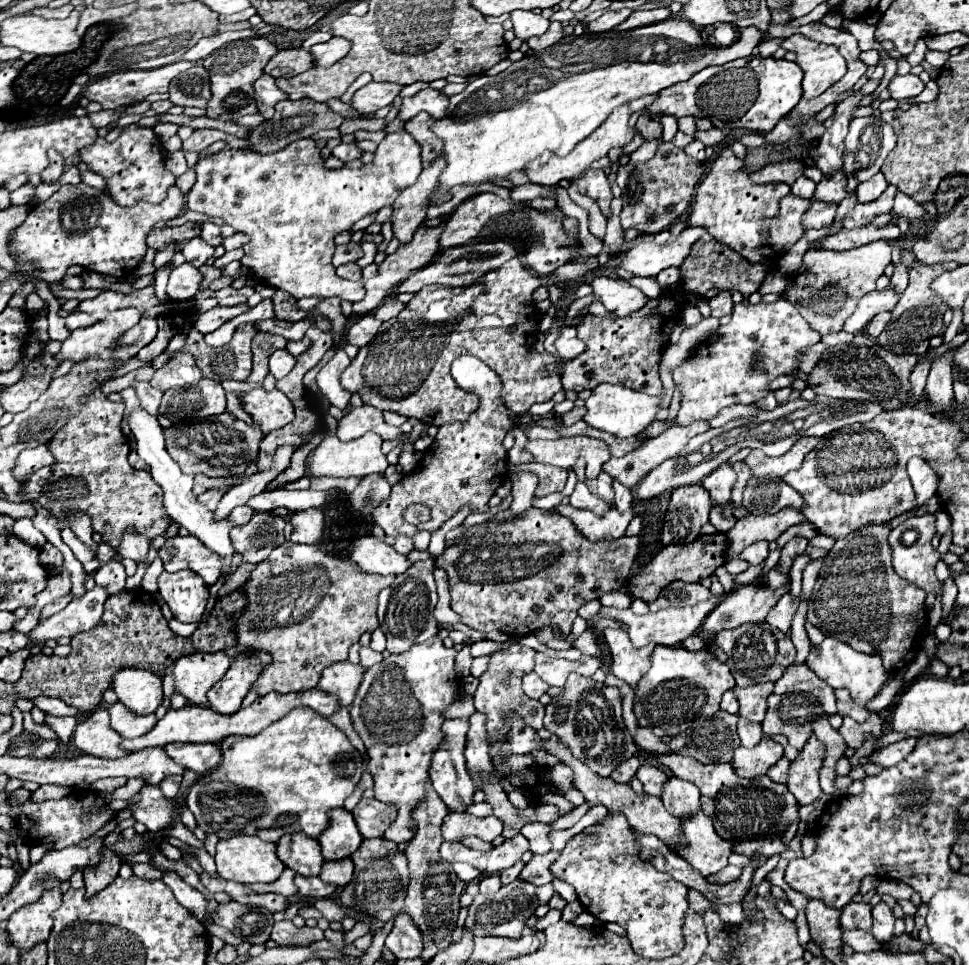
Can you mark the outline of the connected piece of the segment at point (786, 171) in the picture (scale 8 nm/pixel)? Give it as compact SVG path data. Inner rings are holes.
M791 160L791 162L779 162L779 164L767 164L759 172L751 174L753 184L767 184L767 182L785 182L793 184L795 178L803 174L803 162Z

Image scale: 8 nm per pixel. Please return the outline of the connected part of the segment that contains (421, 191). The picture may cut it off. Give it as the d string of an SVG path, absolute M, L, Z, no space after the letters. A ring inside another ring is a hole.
M433 160L431 166L419 174L417 182L413 186L405 188L397 196L397 200L393 204L391 224L393 224L393 236L401 244L411 242L411 236L423 224L429 194L437 188L437 178L439 178L439 172L443 170L443 166L445 166L443 160Z

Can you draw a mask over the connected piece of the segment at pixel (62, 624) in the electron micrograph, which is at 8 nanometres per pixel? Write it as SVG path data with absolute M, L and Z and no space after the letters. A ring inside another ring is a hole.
M95 586L93 590L87 590L83 596L75 596L67 608L45 620L43 624L37 624L29 638L35 642L45 642L47 638L61 638L61 636L75 636L79 632L93 630L103 614L103 604L107 600L107 590L103 586Z

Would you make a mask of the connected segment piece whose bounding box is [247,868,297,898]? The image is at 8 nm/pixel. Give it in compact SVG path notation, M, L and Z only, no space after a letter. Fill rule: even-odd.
M285 868L283 874L275 882L271 882L271 884L249 884L247 888L251 888L253 892L275 892L275 894L291 898L297 894L297 888L293 884L293 876L295 876L295 872Z

